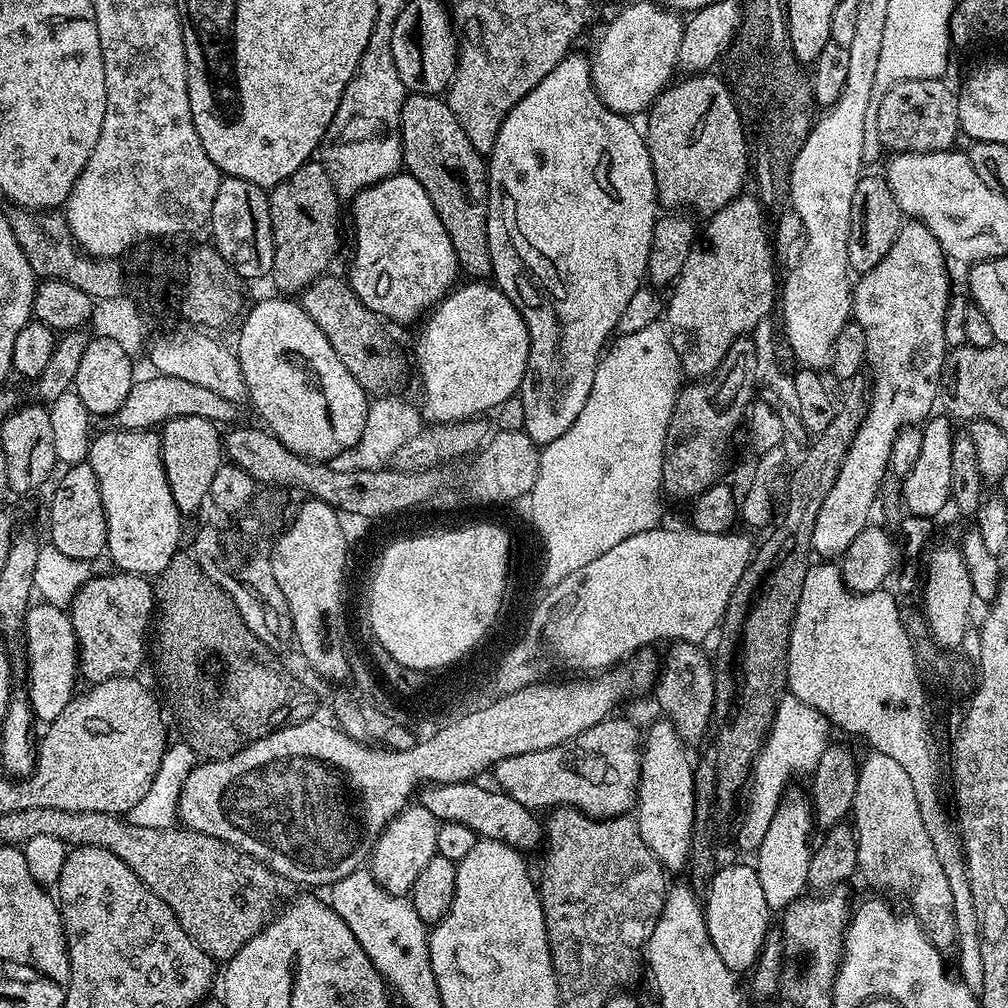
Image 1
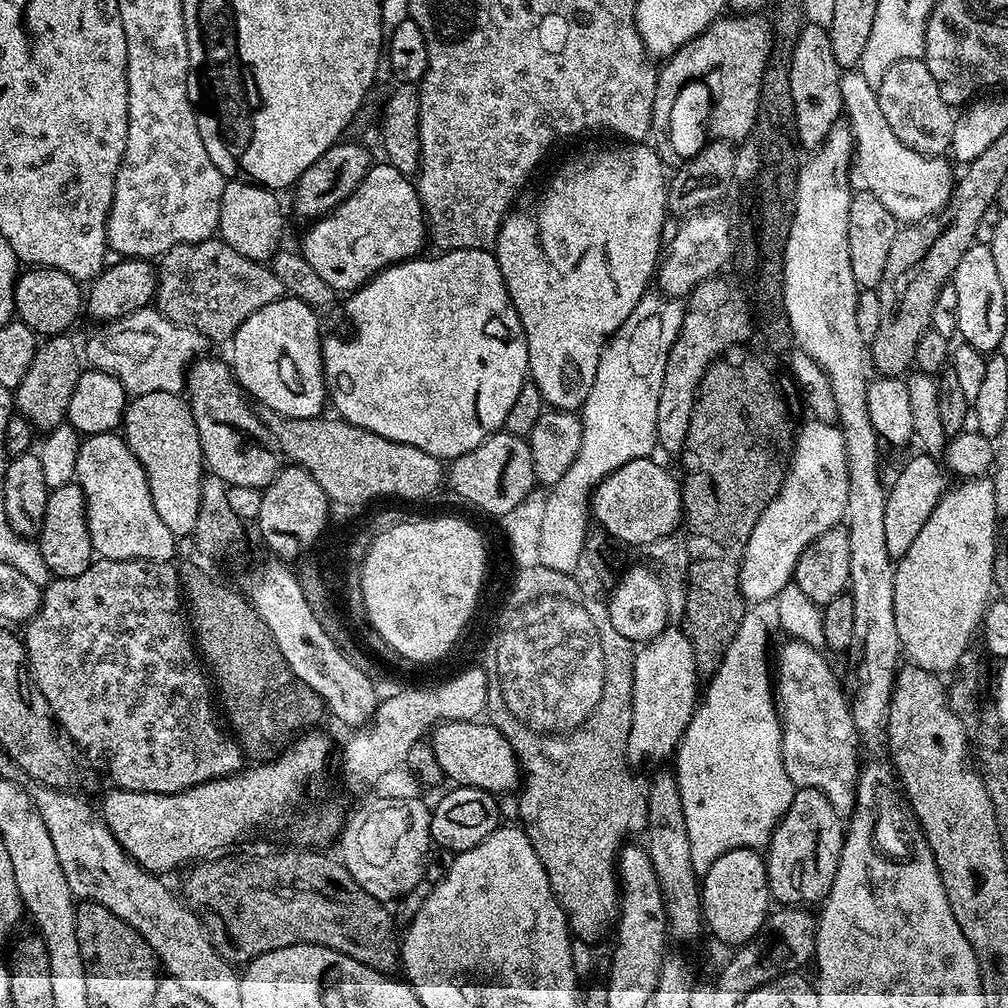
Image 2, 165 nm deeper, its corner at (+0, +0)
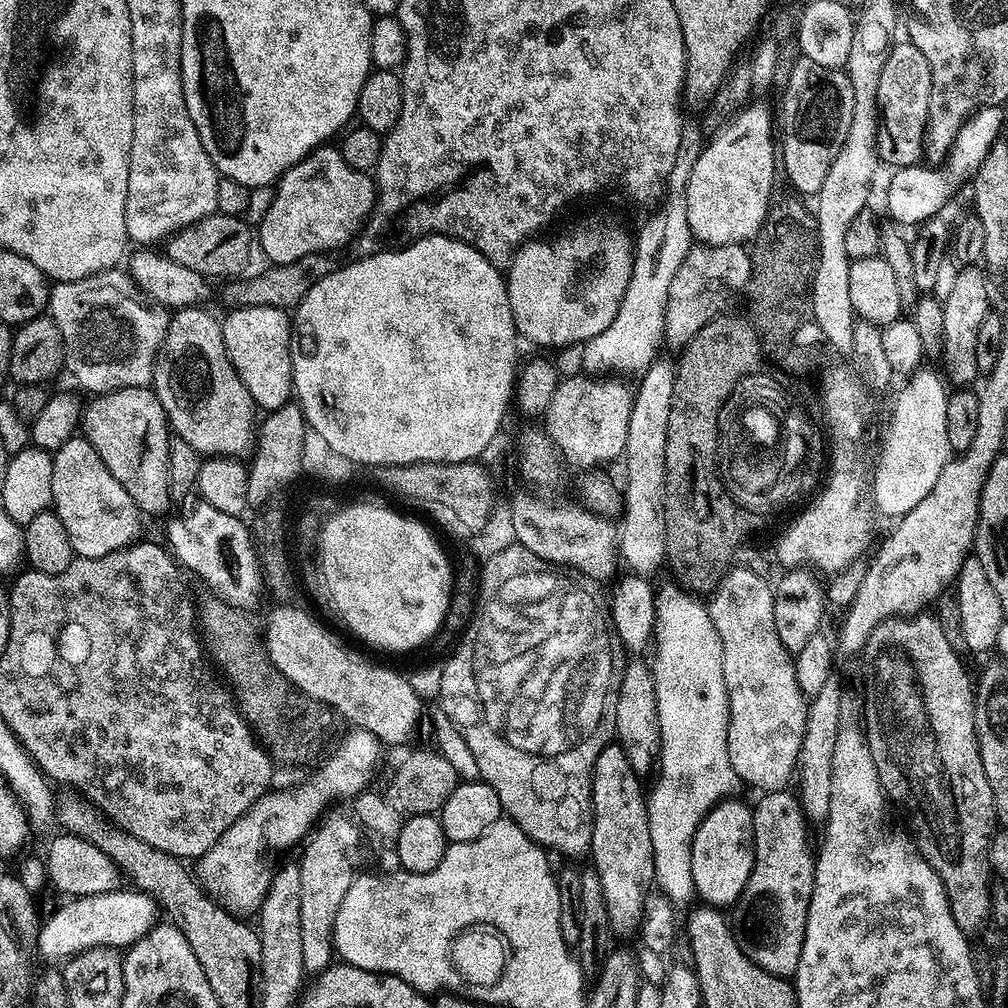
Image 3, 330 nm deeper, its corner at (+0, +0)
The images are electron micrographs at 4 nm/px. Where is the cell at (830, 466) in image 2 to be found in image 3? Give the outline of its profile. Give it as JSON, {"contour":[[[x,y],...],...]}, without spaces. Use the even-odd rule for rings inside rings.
{"contour":[[[920,368],[905,382],[894,400],[890,420],[880,438],[879,475],[880,482],[886,486],[880,508],[882,505],[883,514],[891,518],[903,516],[926,498],[952,456],[946,431],[949,393],[945,381],[938,372]]]}

